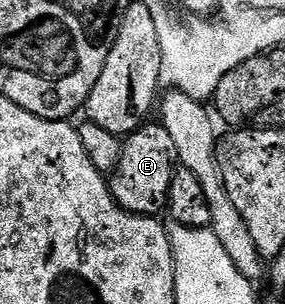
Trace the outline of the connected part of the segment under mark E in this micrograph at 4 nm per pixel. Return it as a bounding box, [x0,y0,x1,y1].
[109,123,177,217]

